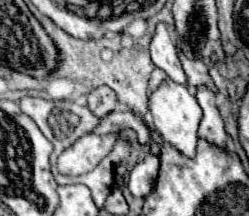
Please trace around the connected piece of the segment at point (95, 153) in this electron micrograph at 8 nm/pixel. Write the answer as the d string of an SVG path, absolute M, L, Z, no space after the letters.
M84 135L58 157L62 175L84 175L92 171L114 147L118 135Z

